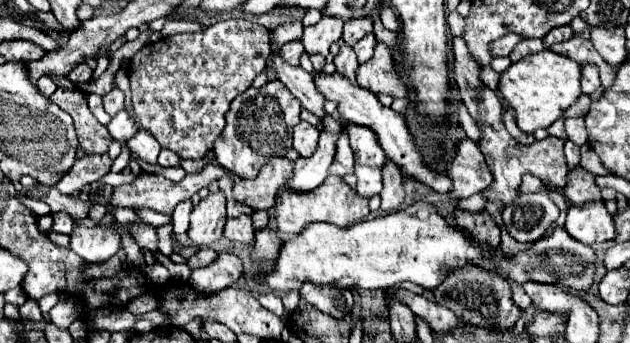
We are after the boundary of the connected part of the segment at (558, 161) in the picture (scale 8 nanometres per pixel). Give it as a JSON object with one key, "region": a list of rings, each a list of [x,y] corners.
{"region":[[[454,39],[452,41],[452,53],[454,53],[454,81],[458,85],[458,91],[462,95],[462,101],[468,109],[468,113],[472,115],[472,119],[476,121],[476,125],[482,131],[482,139],[476,141],[478,149],[482,151],[494,181],[492,185],[484,191],[484,195],[488,197],[488,201],[504,201],[504,205],[510,205],[516,197],[518,197],[518,187],[522,181],[524,173],[532,173],[536,177],[540,177],[542,181],[550,181],[552,185],[556,185],[558,189],[562,189],[566,185],[566,157],[564,157],[564,149],[562,149],[562,139],[548,135],[542,141],[534,141],[532,145],[520,145],[516,143],[516,139],[512,139],[512,135],[506,131],[504,123],[502,123],[502,103],[498,99],[498,95],[484,87],[484,83],[480,81],[480,65],[478,61],[472,57],[472,53],[466,47],[464,39]]]}

